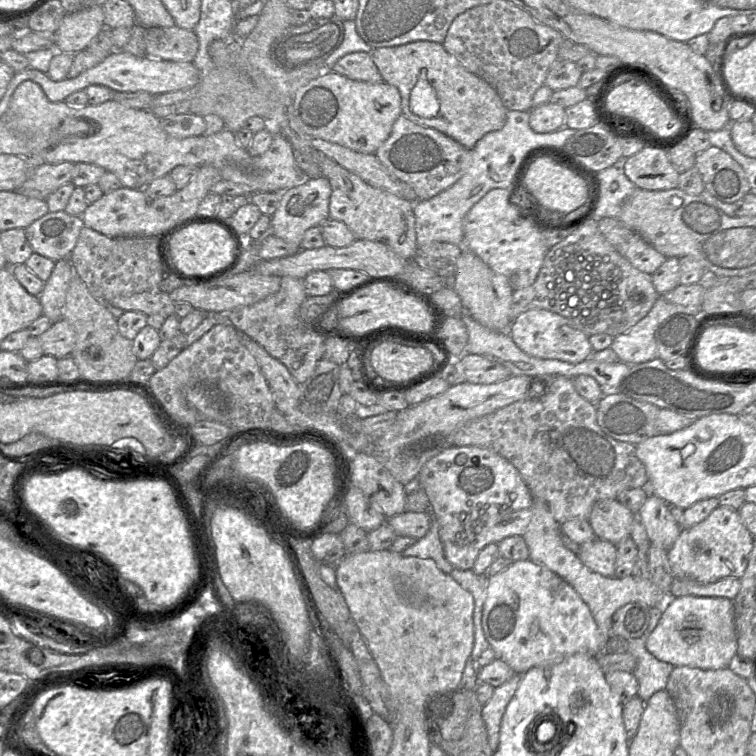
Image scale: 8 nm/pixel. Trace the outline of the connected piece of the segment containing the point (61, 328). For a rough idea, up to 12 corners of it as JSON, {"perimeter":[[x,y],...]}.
{"perimeter":[[63,318],[39,337],[44,355],[71,355],[76,332]]}

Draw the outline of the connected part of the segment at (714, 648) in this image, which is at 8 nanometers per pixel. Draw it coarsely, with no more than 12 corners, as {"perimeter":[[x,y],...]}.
{"perimeter":[[667,599],[646,640],[674,667],[728,668],[734,600]]}

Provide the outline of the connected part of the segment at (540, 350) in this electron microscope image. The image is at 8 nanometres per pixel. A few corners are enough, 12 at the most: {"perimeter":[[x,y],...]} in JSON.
{"perimeter":[[545,309],[513,320],[523,352],[577,364],[594,352],[589,336]]}

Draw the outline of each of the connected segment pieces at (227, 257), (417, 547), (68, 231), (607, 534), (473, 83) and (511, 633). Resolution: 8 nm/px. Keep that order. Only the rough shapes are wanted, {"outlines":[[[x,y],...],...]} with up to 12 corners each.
{"outlines":[[[197,224],[170,239],[184,273],[208,277],[236,250],[223,228]],[[431,514],[426,535],[401,554],[432,559],[446,574],[454,569],[444,555],[438,522]],[[48,212],[25,228],[33,251],[70,257],[84,222]],[[616,499],[596,502],[588,517],[596,537],[620,544],[635,514]],[[441,43],[374,48],[402,114],[469,150],[504,127],[496,90]],[[530,559],[487,578],[482,629],[515,674],[605,637],[579,594]]]}

